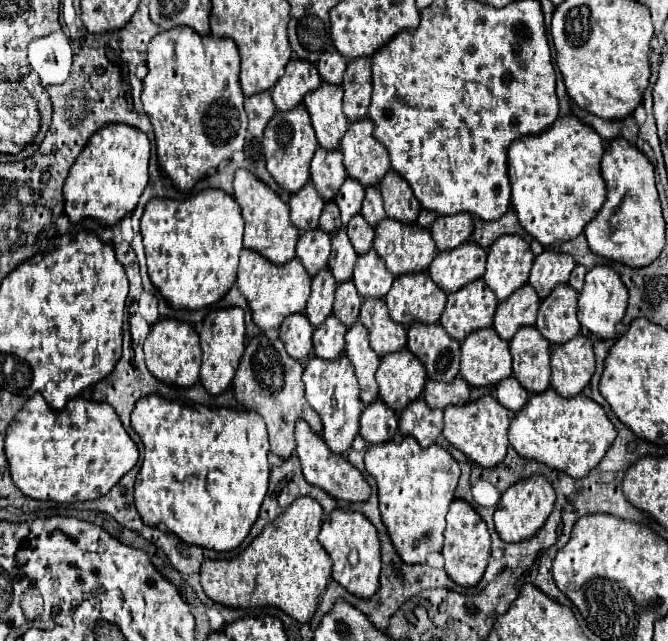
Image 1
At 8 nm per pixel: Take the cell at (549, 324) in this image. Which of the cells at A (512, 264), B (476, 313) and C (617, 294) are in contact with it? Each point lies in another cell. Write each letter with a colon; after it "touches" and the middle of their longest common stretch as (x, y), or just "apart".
A: apart
B: apart
C: touches (576, 312)

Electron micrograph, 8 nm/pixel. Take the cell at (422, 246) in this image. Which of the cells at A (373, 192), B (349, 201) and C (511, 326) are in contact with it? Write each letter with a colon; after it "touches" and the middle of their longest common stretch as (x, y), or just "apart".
A: touches (380, 222)
B: apart
C: apart

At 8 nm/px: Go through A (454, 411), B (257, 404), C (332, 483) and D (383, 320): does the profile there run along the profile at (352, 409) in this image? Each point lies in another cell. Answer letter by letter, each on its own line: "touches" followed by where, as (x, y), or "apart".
A: apart
B: touches (307, 399)
C: touches (329, 447)
D: apart

